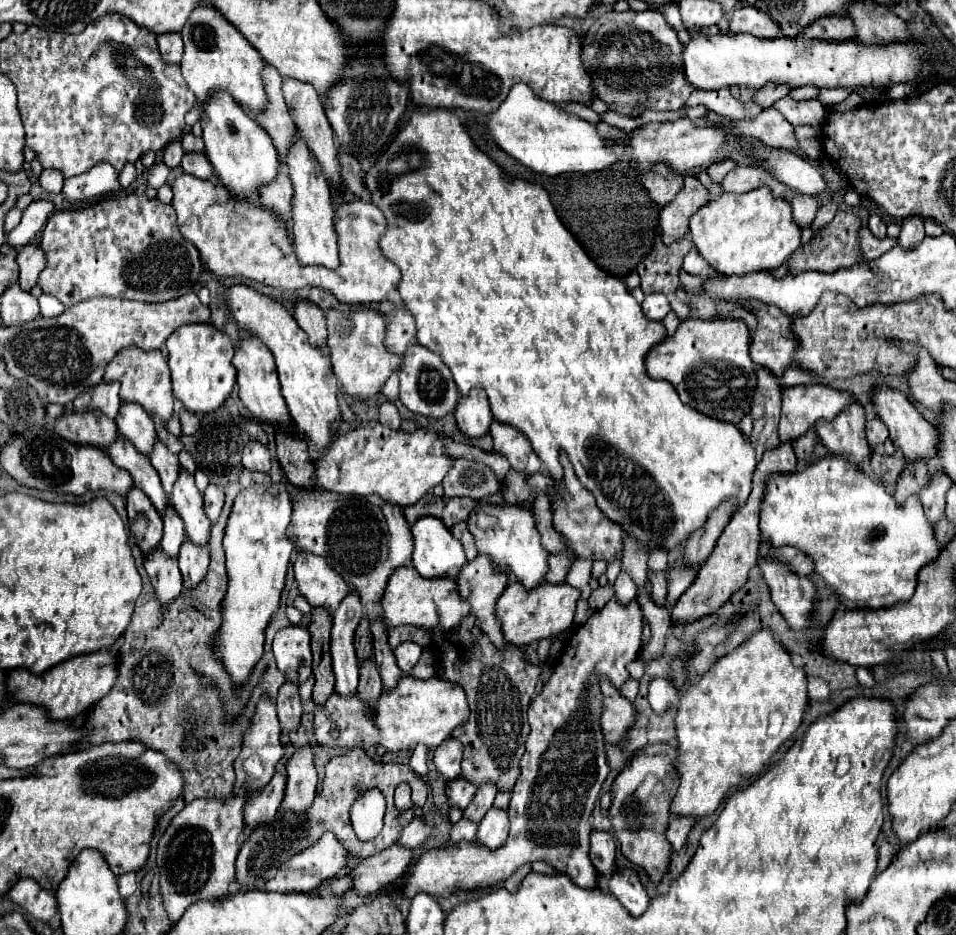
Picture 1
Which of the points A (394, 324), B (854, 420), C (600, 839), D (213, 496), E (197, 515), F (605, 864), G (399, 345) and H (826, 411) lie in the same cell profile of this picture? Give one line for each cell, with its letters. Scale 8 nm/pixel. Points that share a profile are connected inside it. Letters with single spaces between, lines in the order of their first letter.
A G
B
C F
D
E
H

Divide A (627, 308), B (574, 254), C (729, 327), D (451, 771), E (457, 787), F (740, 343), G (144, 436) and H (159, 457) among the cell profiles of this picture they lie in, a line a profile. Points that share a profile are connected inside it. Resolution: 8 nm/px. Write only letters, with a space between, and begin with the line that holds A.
A B
C F
D
E
G
H

